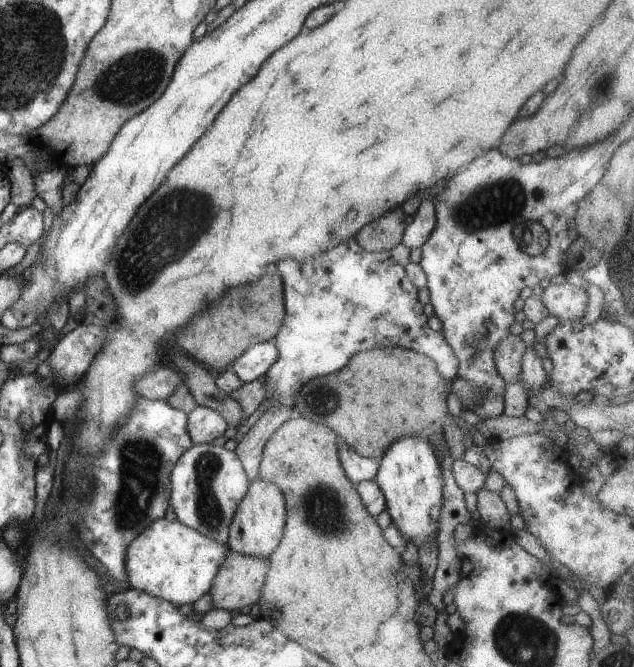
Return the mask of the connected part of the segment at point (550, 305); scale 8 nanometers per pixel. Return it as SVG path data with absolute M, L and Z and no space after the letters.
M552 284L544 289L539 300L546 306L550 315L554 315L561 322L571 321L577 323L585 316L589 305L586 290L572 284Z

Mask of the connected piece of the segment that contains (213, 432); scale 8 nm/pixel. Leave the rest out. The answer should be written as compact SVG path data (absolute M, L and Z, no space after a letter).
M200 407L187 414L187 430L193 444L213 443L229 428L227 421L214 410Z

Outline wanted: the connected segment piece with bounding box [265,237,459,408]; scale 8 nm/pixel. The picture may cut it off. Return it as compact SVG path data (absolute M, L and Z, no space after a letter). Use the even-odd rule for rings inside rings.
M354 237L344 240L339 246L334 249L328 250L327 252L320 252L305 262L296 262L296 260L284 260L278 264L278 272L282 274L283 292L284 292L284 305L285 305L285 316L284 325L280 328L279 334L275 337L274 342L276 344L279 356L274 362L274 365L268 370L265 375L265 387L267 388L267 398L274 396L276 400L270 406L282 405L283 407L292 407L299 395L300 388L304 387L310 380L319 378L323 375L330 375L339 372L342 368L345 368L351 357L360 353L361 351L370 351L374 348L379 347L390 347L398 346L402 349L407 349L425 356L431 359L437 365L437 372L447 381L450 385L454 378L458 377L459 361L456 359L455 353L452 348L447 344L446 338L440 332L435 332L429 326L429 320L423 312L423 306L418 300L418 289L408 279L405 268L400 264L397 264L388 251L366 251L363 250L356 242Z

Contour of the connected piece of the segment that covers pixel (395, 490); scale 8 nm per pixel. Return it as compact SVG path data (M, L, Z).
M416 435L398 438L381 457L374 481L384 496L386 511L391 517L393 525L400 530L406 542L412 540L418 549L427 539L431 539L432 535L436 535L438 529L444 484L442 470L440 470L436 455L437 452L428 438Z

